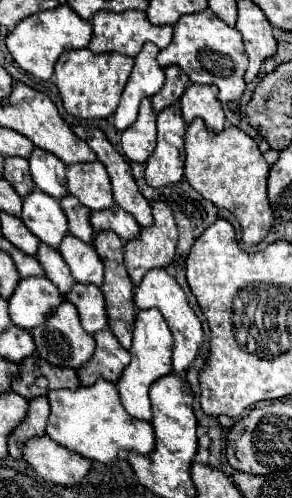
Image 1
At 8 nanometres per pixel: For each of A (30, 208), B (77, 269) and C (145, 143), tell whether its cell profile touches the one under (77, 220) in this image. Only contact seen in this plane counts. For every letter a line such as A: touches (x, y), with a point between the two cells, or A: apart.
A: touches (65, 216)
B: touches (80, 239)
C: apart

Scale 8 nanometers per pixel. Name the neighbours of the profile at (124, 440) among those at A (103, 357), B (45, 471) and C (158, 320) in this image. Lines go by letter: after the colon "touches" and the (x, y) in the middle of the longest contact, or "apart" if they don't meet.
A: touches (97, 380)
B: touches (67, 448)
C: touches (125, 409)

